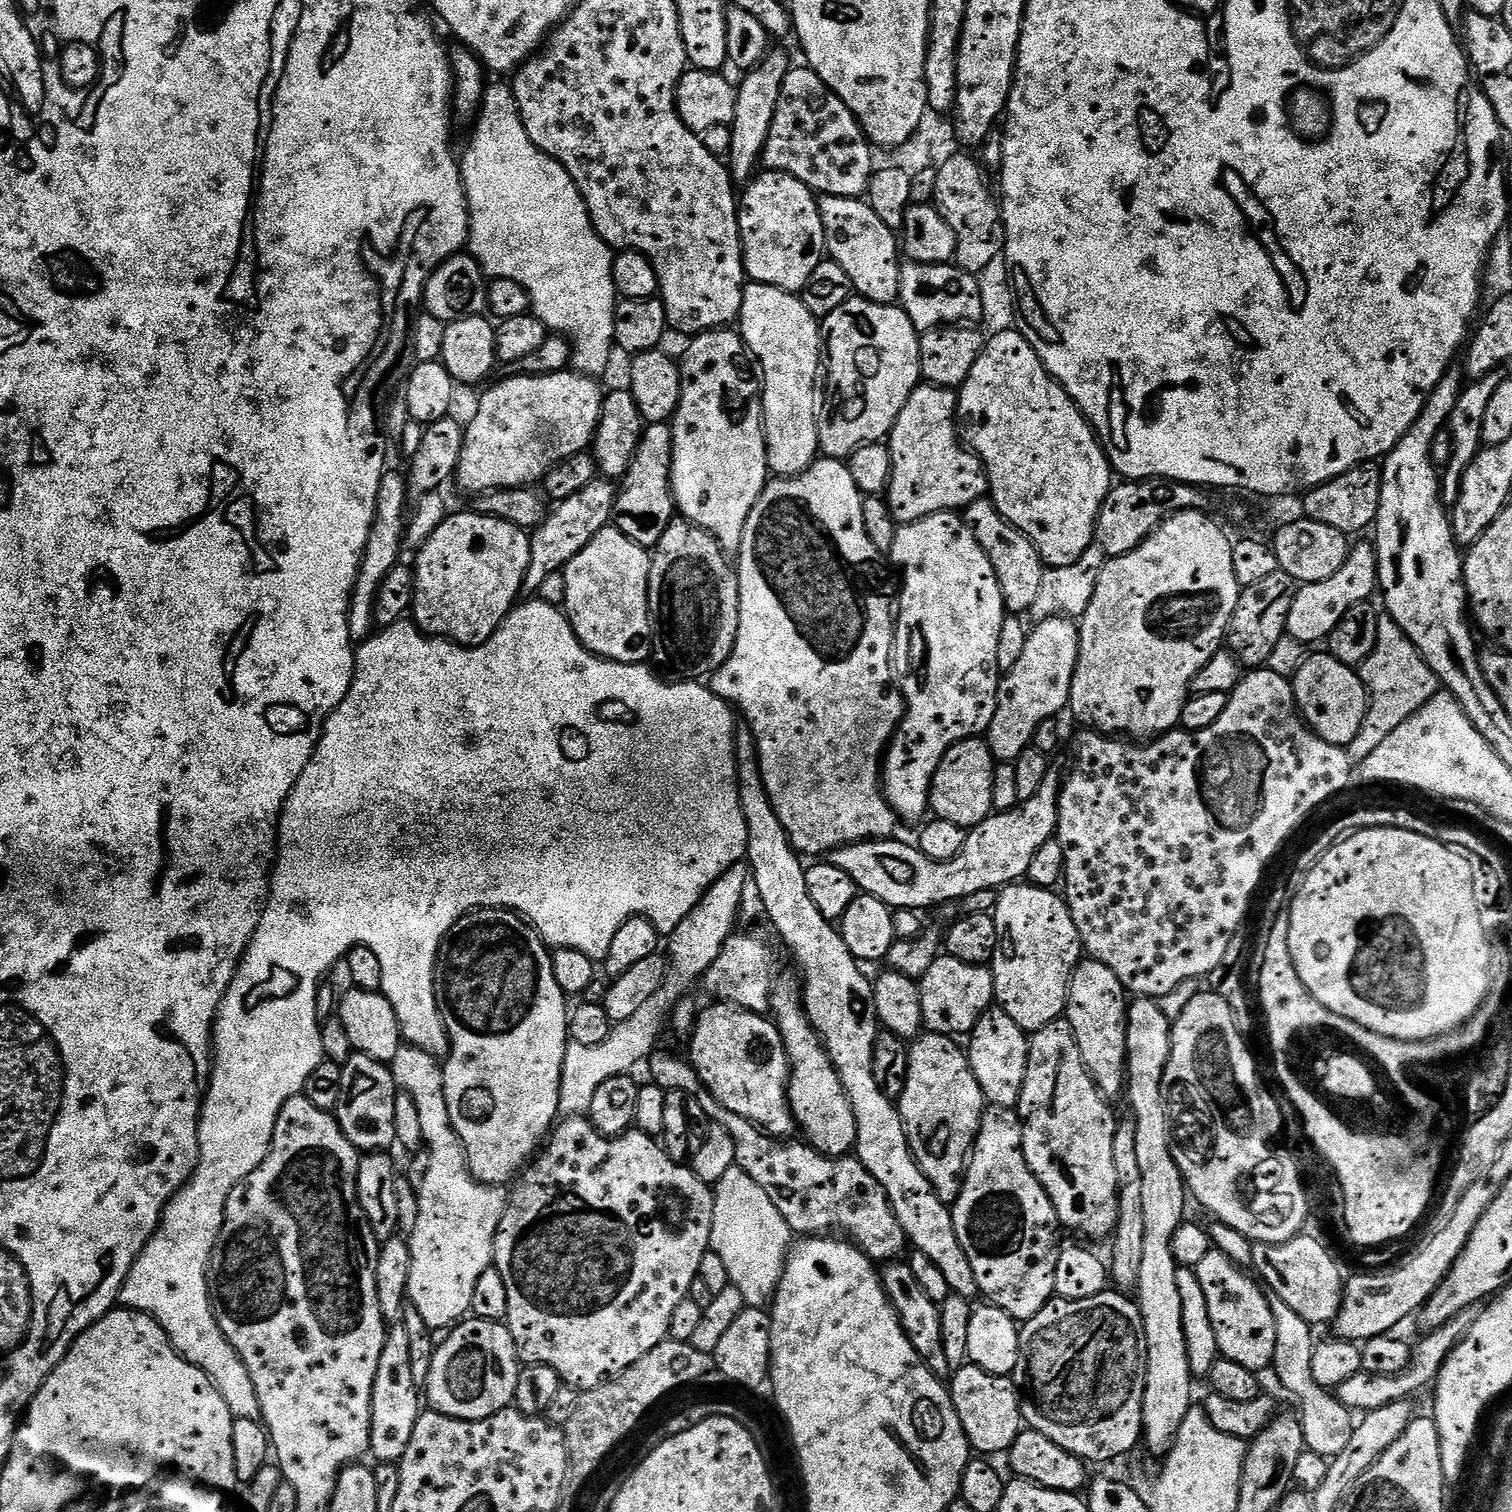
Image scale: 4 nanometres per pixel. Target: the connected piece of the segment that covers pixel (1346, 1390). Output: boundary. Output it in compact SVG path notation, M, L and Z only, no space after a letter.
M1479 1307L1467 1308L1462 1310L1462 1314L1458 1314L1450 1322L1443 1324L1440 1328L1433 1328L1427 1333L1428 1336L1419 1345L1418 1343L1412 1349L1412 1361L1408 1367L1408 1371L1398 1374L1397 1376L1375 1376L1369 1372L1363 1371L1354 1374L1354 1378L1350 1378L1347 1382L1342 1382L1342 1386L1338 1390L1341 1402L1346 1408L1351 1408L1353 1413L1367 1414L1378 1410L1387 1404L1393 1404L1399 1400L1407 1401L1408 1396L1412 1396L1415 1392L1420 1392L1424 1387L1435 1385L1436 1377L1442 1370L1443 1364L1447 1360L1447 1356L1458 1347L1459 1342L1464 1335L1470 1330L1476 1319L1478 1319L1481 1309Z

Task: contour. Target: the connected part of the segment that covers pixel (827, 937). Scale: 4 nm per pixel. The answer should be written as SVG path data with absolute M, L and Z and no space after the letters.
M747 726L737 727L736 730L736 781L748 831L746 861L751 868L751 883L754 890L756 886L760 904L764 907L773 930L780 935L781 942L788 947L789 954L796 959L796 964L800 967L804 1013L808 1015L809 1022L823 1040L824 1049L832 1059L832 1065L838 1070L838 1078L850 1098L850 1106L856 1119L854 1155L862 1162L862 1166L866 1166L866 1170L870 1170L870 1174L874 1174L874 1178L878 1178L882 1190L886 1190L886 1198L890 1198L890 1206L898 1222L902 1222L902 1230L908 1235L909 1245L934 1261L934 1266L942 1270L946 1282L950 1282L952 1293L965 1298L979 1297L981 1291L974 1278L974 1270L970 1267L970 1258L966 1258L966 1250L962 1250L962 1242L958 1242L958 1234L954 1230L951 1207L942 1203L938 1194L934 1194L934 1186L930 1186L926 1174L922 1174L922 1170L916 1165L916 1160L908 1149L908 1135L900 1117L899 1107L890 1098L886 1098L886 1094L878 1090L878 1082L874 1082L874 1042L878 1035L878 1021L874 1006L873 981L864 977L864 972L860 969L863 967L852 957L850 950L846 950L846 942L841 938L837 925L822 918L822 914L818 914L818 906L814 906L814 901L810 899L810 890L806 890L806 864L803 864L805 861L793 848L780 821L780 815L770 802L770 794L766 794L758 746L752 729Z

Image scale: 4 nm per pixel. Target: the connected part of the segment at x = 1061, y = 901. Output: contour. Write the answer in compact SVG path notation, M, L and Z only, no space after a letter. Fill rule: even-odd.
M1027 882L1009 884L996 898L996 925L998 926L998 946L990 965L994 978L995 1003L1026 1033L1042 1030L1050 1022L1061 1019L1068 1006L1068 983L1072 971L1082 959L1082 945L1078 926L1070 914L1063 895L1051 888L1036 888Z

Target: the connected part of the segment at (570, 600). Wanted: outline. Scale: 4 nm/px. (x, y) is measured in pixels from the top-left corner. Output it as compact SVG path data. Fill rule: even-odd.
M609 526L565 566L566 598L562 608L585 650L619 664L643 664L651 657L652 619L648 616L651 561L649 549Z

